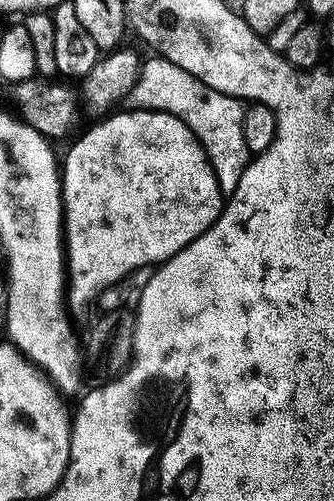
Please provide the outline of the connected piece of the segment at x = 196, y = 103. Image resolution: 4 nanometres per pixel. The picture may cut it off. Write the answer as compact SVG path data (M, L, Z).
M159 56L151 57L143 59L140 74L125 96L123 105L129 110L161 110L185 122L202 144L220 190L225 196L232 194L250 161L246 136L242 136L245 103L227 89L208 85L194 77L191 70L178 68L178 64Z

